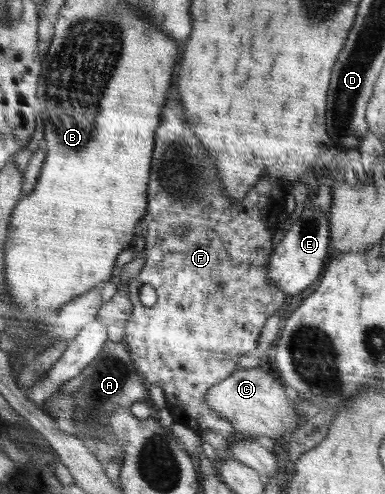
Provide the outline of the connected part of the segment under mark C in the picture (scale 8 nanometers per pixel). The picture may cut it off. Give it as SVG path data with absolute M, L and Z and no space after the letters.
M237 368L226 379L215 383L205 395L212 411L227 419L235 433L244 439L266 436L288 449L288 440L308 418L293 410L292 394L288 388L262 368Z

